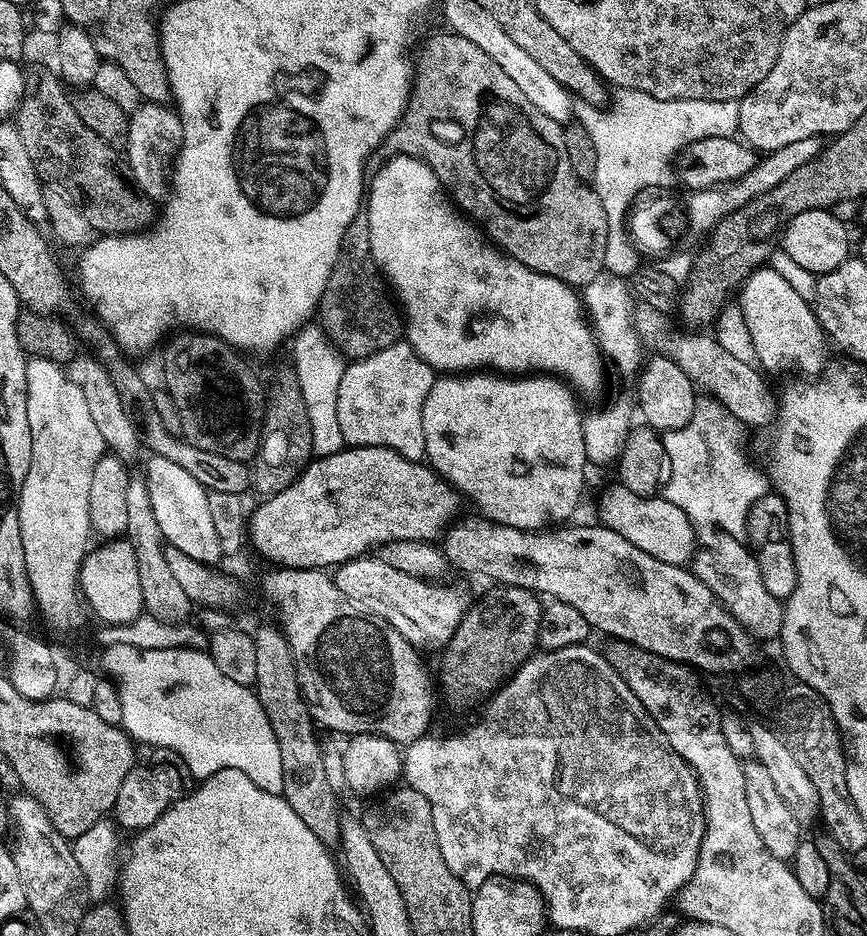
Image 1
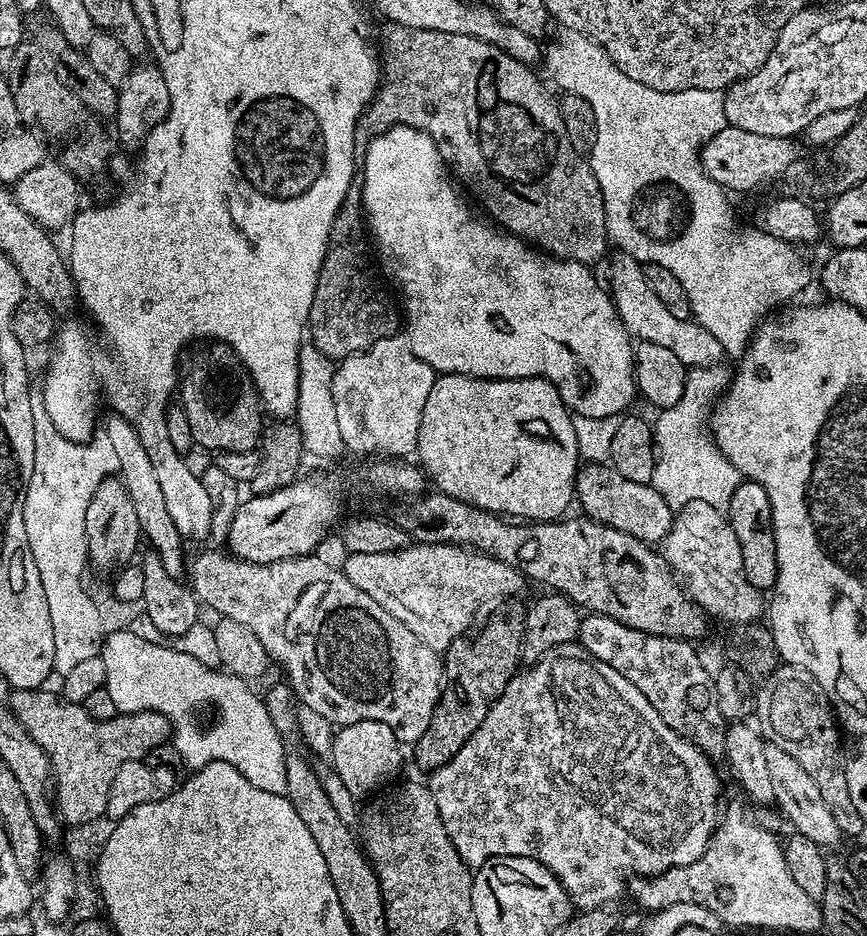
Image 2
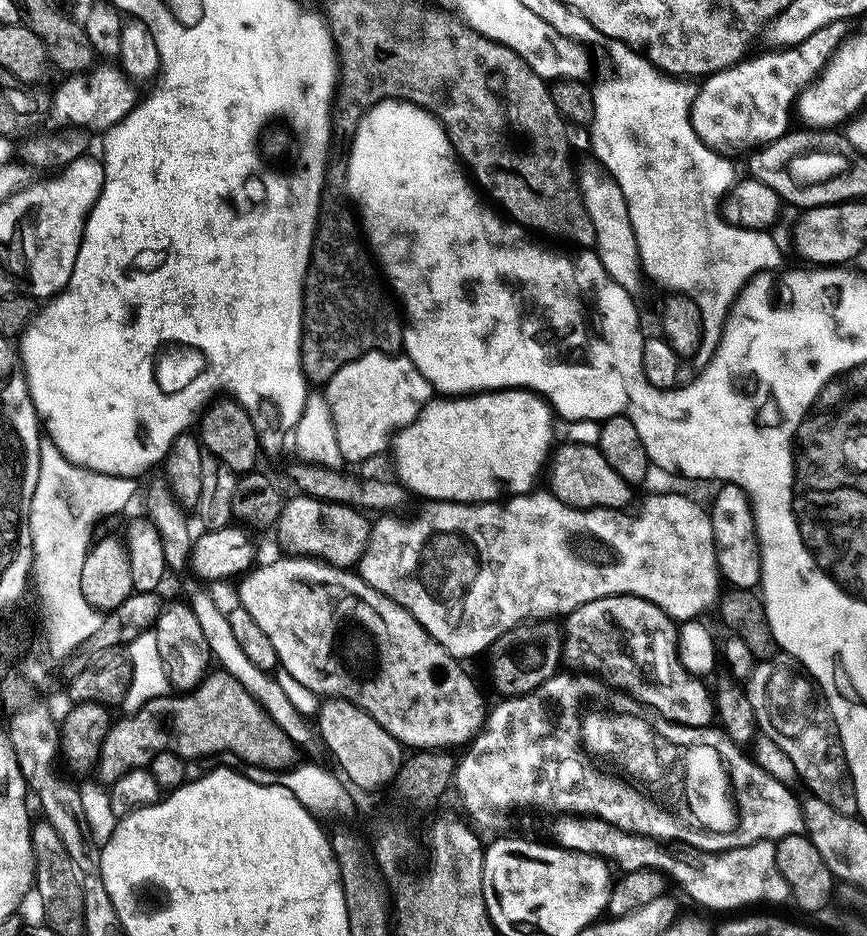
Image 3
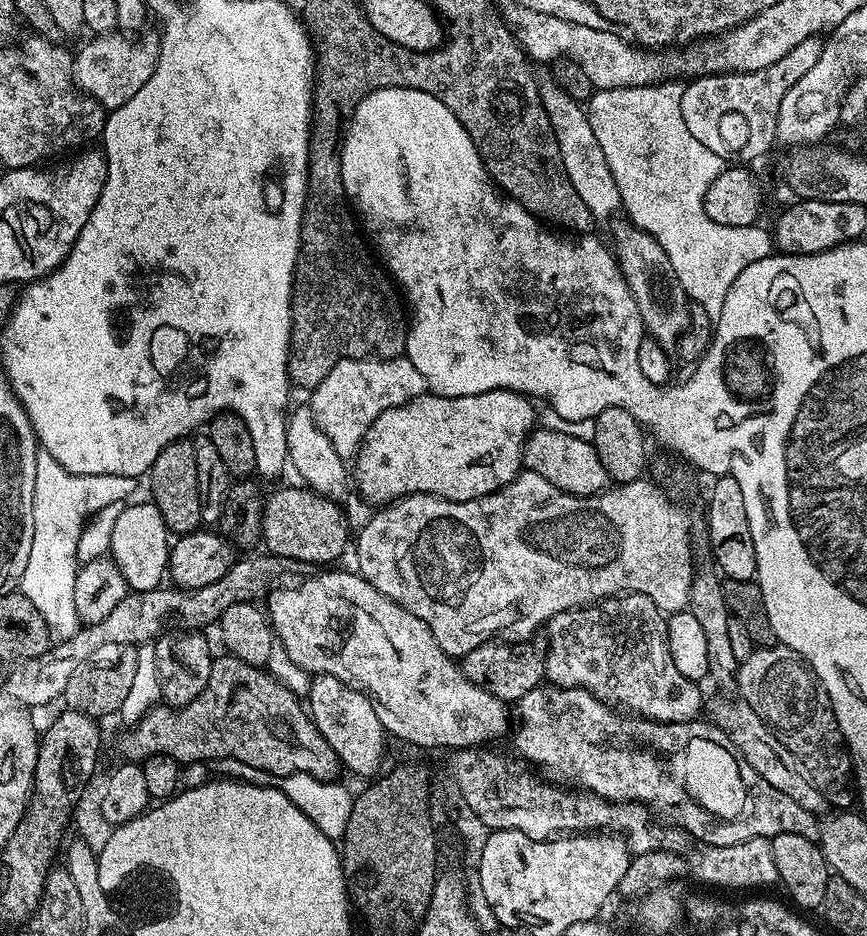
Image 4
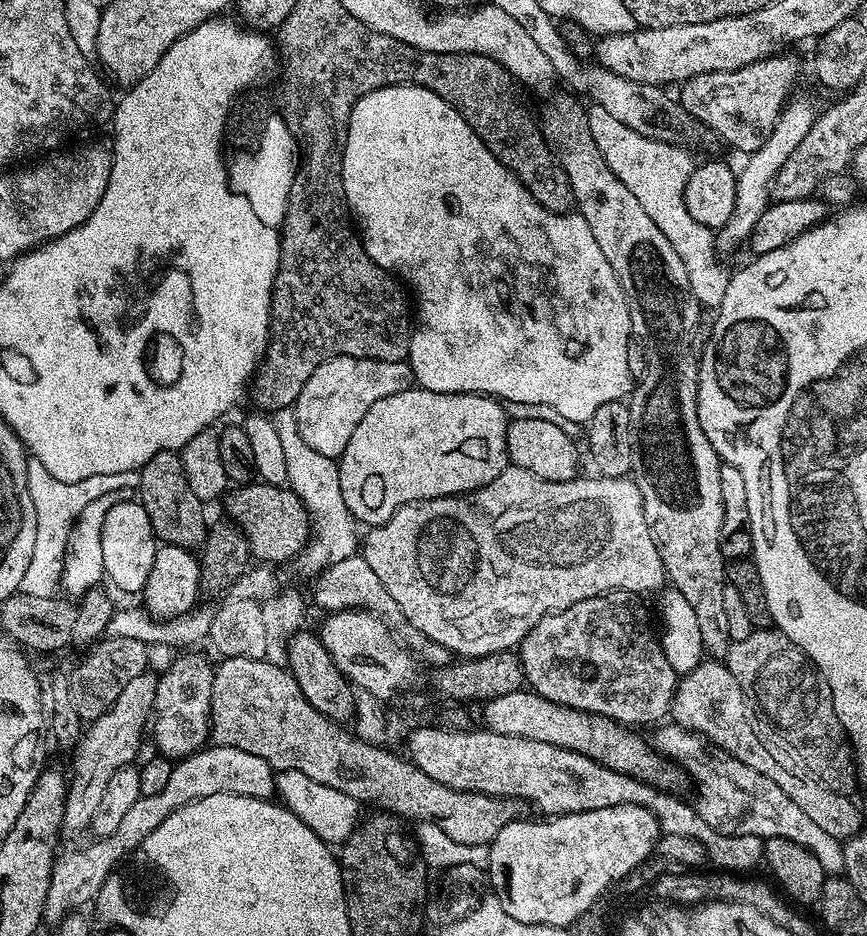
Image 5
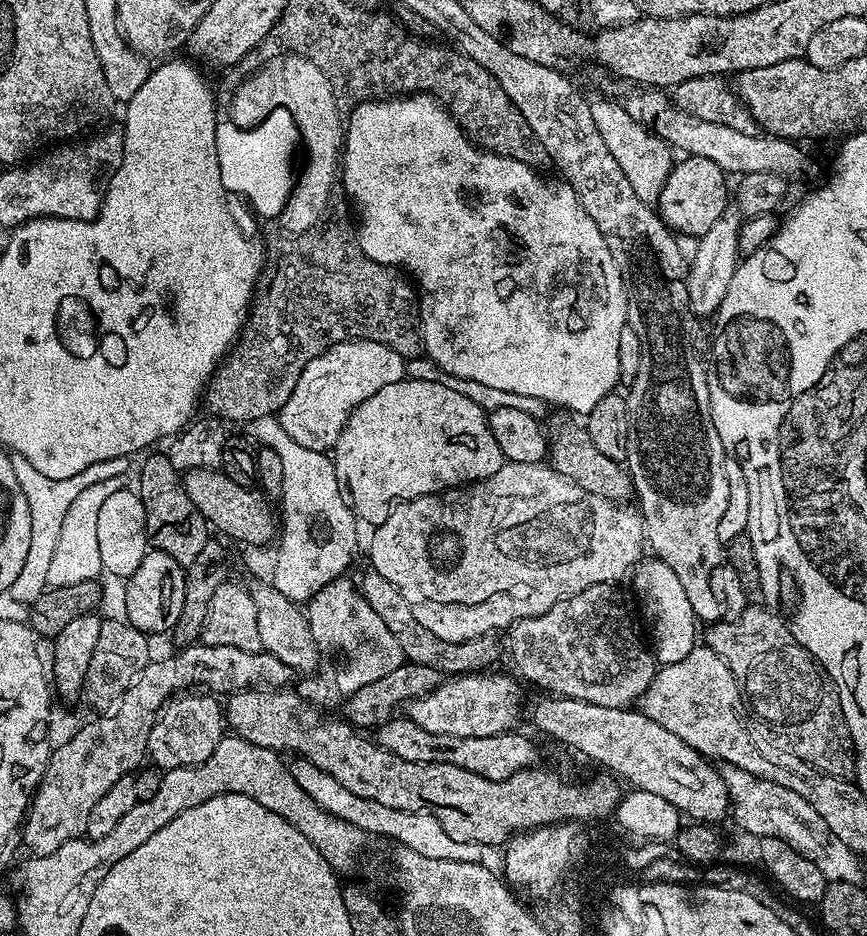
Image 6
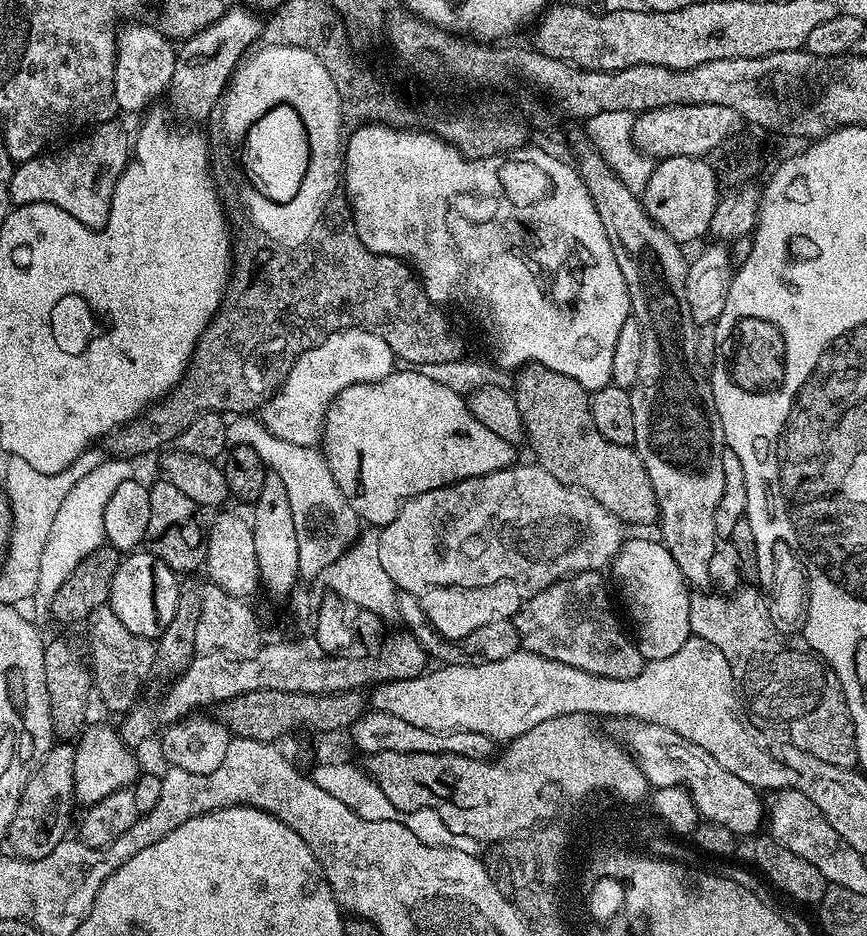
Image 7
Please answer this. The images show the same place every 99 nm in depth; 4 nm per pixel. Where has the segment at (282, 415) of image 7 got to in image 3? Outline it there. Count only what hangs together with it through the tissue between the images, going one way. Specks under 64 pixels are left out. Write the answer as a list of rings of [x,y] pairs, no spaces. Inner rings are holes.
[[[367,352],[357,360],[343,364],[326,382],[326,395],[330,414],[334,418],[334,430],[338,434],[338,450],[342,450],[345,461],[349,465],[360,464],[371,456],[380,456],[389,451],[394,437],[400,429],[406,427],[420,413],[421,408],[433,399],[432,383],[418,371],[414,362],[403,354],[387,352]]]

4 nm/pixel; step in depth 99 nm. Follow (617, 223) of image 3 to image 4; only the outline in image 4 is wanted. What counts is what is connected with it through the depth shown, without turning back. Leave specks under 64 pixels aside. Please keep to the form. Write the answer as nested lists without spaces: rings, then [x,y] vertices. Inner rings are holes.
[[[541,79],[539,85],[550,126],[554,126],[554,134],[558,138],[558,150],[562,150],[562,166],[566,166],[566,174],[574,185],[574,190],[578,190],[578,198],[586,202],[586,210],[590,210],[593,221],[610,219],[616,211],[621,211],[620,191],[618,182],[614,182],[614,174],[610,174],[606,154],[602,154],[602,146],[598,146],[598,138],[594,138],[587,111],[582,107],[581,101],[573,99],[555,79]]]

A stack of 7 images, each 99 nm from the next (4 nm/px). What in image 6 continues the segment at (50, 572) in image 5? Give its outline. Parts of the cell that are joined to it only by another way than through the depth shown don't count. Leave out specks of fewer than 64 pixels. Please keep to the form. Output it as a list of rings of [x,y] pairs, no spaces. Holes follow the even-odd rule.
[[[12,456],[14,475],[18,478],[18,486],[26,496],[26,506],[30,508],[30,550],[26,553],[26,562],[18,573],[18,578],[8,587],[7,595],[13,596],[20,604],[31,606],[48,588],[46,574],[50,571],[50,558],[54,558],[54,546],[58,546],[58,534],[62,530],[62,522],[66,519],[66,510],[70,510],[70,502],[82,494],[84,486],[94,486],[94,482],[106,482],[109,473],[104,470],[92,474],[74,474],[65,480],[46,478],[39,470],[34,470],[30,462],[21,456]]]

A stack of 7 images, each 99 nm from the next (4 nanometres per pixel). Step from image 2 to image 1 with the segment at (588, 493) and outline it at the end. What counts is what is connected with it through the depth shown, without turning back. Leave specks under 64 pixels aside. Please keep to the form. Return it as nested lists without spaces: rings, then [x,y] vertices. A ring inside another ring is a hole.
[[[623,486],[615,487],[603,496],[600,504],[598,520],[603,527],[614,530],[614,534],[622,534],[626,542],[634,542],[638,550],[646,550],[646,554],[650,554],[650,558],[658,558],[658,562],[684,566],[696,556],[697,529],[692,519],[682,510],[678,510],[674,502],[664,499],[660,494],[639,496]]]

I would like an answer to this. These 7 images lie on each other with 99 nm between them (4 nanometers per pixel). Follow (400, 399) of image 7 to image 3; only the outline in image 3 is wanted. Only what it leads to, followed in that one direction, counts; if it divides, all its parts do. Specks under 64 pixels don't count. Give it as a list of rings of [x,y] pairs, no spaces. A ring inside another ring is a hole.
[[[506,388],[503,390],[489,390],[475,394],[456,394],[451,398],[433,398],[421,408],[420,413],[406,427],[400,429],[394,438],[394,452],[396,448],[396,472],[395,475],[408,491],[417,497],[425,496],[428,502],[451,502],[453,504],[482,504],[496,502],[501,497],[522,496],[533,491],[537,487],[536,475],[545,471],[550,460],[552,446],[552,420],[554,413],[547,400],[543,396],[522,388]]]

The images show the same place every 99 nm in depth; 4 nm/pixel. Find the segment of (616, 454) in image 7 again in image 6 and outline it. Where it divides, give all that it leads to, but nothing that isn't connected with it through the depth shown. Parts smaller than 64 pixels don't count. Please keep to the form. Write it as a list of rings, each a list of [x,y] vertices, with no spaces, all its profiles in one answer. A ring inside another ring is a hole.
[[[579,419],[560,420],[548,432],[548,455],[550,467],[558,475],[564,476],[572,483],[576,483],[591,494],[598,494],[602,498],[613,502],[627,501],[627,496],[634,492],[634,480],[627,467],[617,457],[602,454],[594,442],[590,442],[590,434]]]

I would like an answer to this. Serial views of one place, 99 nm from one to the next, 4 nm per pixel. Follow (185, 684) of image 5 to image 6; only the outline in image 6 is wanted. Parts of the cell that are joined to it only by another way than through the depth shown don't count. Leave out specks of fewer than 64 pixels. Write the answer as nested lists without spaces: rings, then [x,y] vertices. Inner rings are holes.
[[[185,691],[176,694],[162,709],[149,736],[149,759],[160,769],[168,771],[176,768],[189,768],[190,765],[204,764],[209,760],[218,742],[226,735],[226,716],[215,695],[203,691]]]

